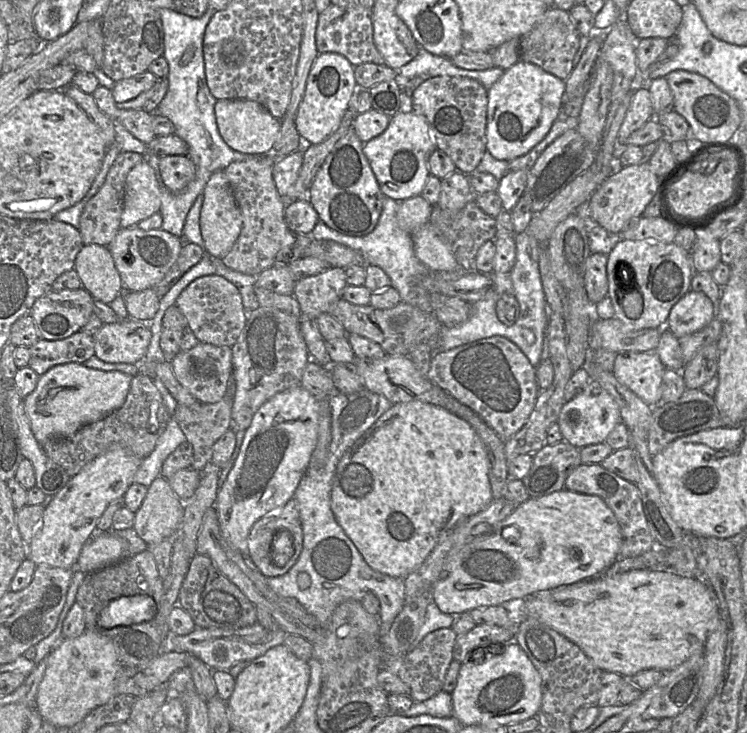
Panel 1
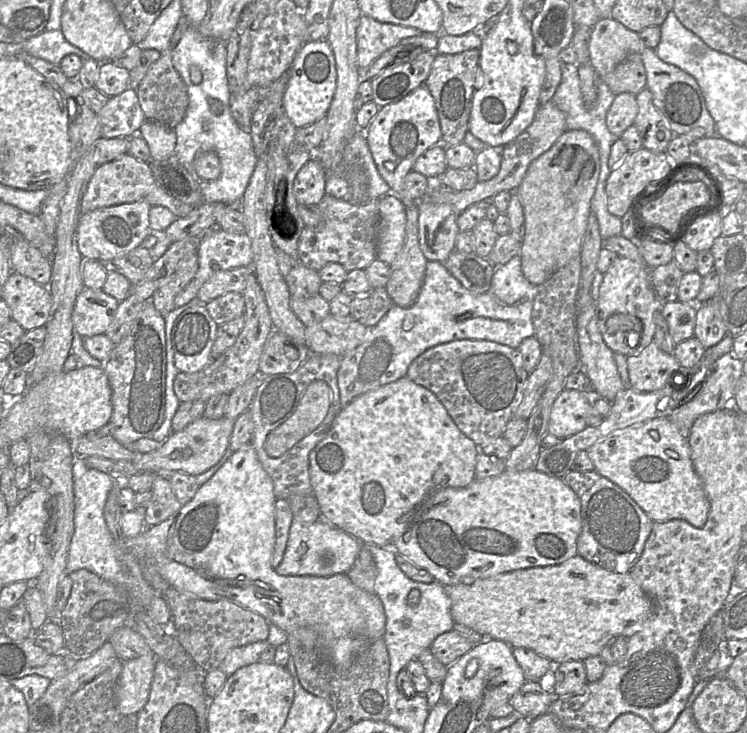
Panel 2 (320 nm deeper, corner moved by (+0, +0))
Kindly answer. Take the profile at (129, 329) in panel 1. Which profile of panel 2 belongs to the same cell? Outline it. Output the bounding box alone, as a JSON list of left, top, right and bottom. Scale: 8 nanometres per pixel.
[72,287,118,338]

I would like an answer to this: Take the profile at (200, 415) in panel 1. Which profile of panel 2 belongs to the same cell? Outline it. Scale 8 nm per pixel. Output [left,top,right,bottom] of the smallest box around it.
[174,273,274,402]

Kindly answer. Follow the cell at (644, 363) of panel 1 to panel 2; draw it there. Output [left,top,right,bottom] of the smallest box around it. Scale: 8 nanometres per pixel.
[627,341,681,393]

